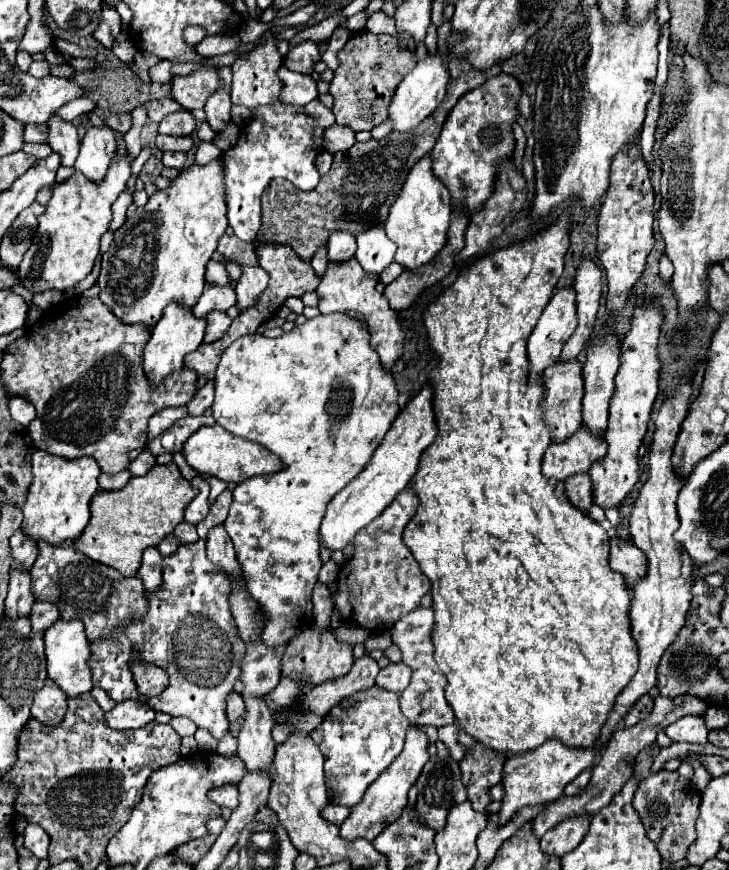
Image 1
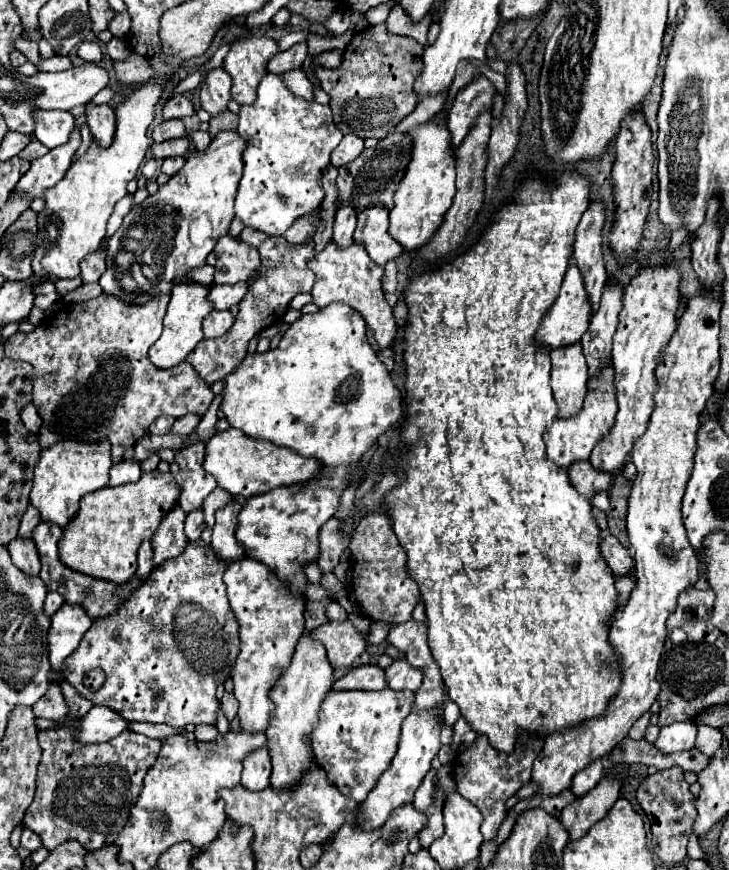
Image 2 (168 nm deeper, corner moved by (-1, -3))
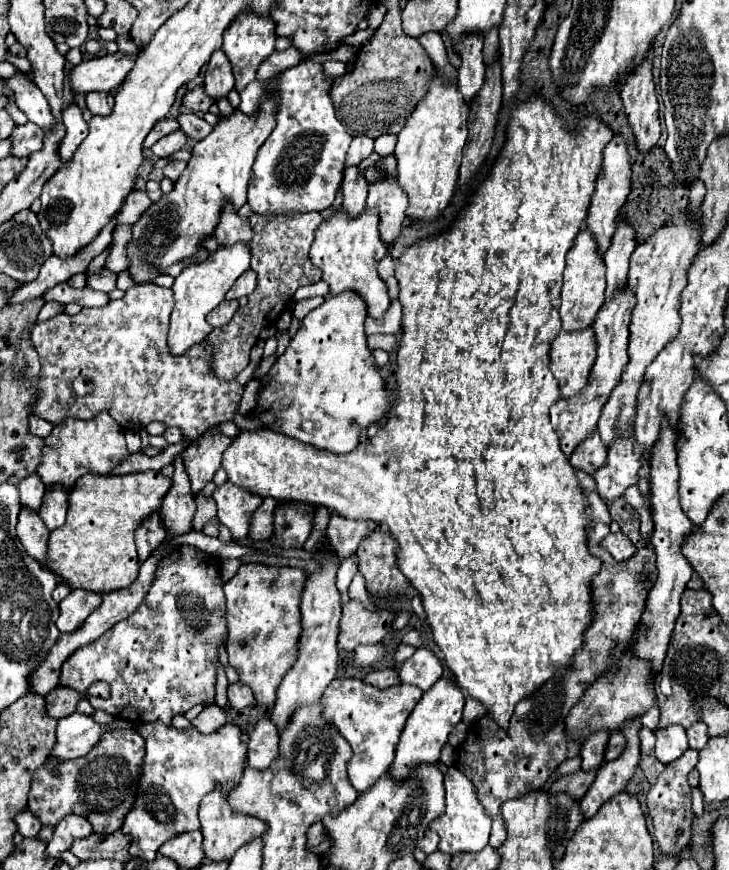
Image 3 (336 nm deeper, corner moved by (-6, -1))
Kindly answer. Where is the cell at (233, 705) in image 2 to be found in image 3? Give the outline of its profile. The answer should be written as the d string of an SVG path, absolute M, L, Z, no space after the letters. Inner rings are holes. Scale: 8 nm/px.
M242 682L230 684L228 686L228 706L234 710L242 710L246 706L250 706L254 702L254 694L248 686L244 686Z

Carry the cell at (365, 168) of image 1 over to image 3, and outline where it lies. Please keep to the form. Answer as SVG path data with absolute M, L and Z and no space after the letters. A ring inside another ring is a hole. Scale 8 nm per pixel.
M370 154L366 160L362 160L362 164L358 164L358 170L362 170L362 176L366 178L366 182L374 182L374 180L382 180L382 176L394 176L396 178L396 156L380 156L380 154Z

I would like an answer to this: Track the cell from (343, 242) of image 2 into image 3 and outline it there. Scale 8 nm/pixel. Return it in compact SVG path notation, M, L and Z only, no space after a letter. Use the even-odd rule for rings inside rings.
M356 166L346 168L344 172L344 180L342 180L342 194L344 194L344 202L342 202L342 210L354 218L364 210L366 204L366 192L368 192L368 184L362 178L362 174L358 172Z

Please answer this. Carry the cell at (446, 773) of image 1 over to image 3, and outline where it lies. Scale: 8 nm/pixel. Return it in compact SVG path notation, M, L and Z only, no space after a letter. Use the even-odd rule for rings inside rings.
M425 832L422 840L418 842L418 848L422 848L426 854L436 852L439 840L440 838L435 832Z

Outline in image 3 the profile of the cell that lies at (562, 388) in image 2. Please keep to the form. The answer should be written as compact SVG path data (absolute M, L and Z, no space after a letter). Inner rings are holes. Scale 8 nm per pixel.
M594 330L560 332L552 342L550 370L560 384L562 398L576 396L586 384L596 358Z

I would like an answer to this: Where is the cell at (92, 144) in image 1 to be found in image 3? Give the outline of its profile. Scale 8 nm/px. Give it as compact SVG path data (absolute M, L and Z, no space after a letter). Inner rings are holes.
M90 92L86 94L86 106L94 116L108 116L114 106L114 96L110 92Z

